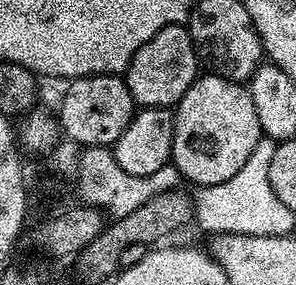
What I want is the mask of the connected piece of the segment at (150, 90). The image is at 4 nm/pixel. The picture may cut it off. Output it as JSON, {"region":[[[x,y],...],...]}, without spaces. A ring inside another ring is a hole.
{"region":[[[175,23],[164,27],[128,62],[126,82],[130,89],[130,97],[137,108],[167,107],[175,108],[180,99],[190,89],[190,85],[198,77],[198,60],[196,50],[187,26]]]}

